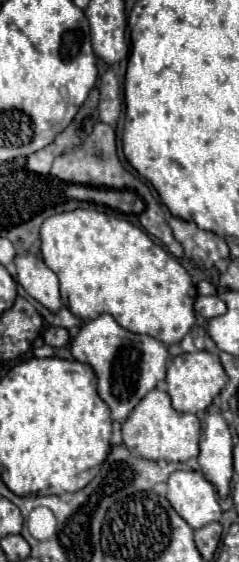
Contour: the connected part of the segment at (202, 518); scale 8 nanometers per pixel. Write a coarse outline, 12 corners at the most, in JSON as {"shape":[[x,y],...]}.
{"shape":[[172,472],[168,502],[194,530],[222,516],[202,472]]}

